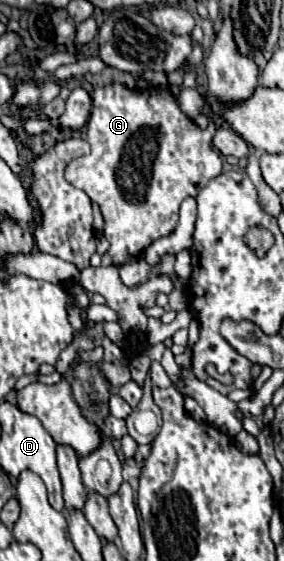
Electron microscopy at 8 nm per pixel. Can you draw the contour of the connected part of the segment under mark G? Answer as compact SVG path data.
M113 83L113 85L107 85L107 87L95 87L95 95L93 97L93 109L91 109L91 117L87 121L87 141L91 145L91 153L85 155L85 157L77 157L73 159L67 169L65 169L65 179L77 187L77 189L83 189L91 201L95 201L99 207L101 207L101 213L103 213L103 219L105 219L105 239L111 243L109 247L109 255L113 257L113 265L123 265L131 259L135 259L143 249L147 249L153 241L157 241L159 237L167 237L173 233L173 229L177 227L177 221L179 221L179 205L183 203L183 199L187 197L195 197L199 193L199 189L203 189L203 185L207 185L211 179L215 179L219 173L221 173L221 157L219 153L213 149L211 145L211 139L213 139L213 133L215 133L215 123L209 121L209 127L207 129L199 129L189 117L185 117L177 105L177 99L173 97L173 93L167 89L167 87L149 87L145 91L131 91L129 87L125 85L119 85L119 83Z

